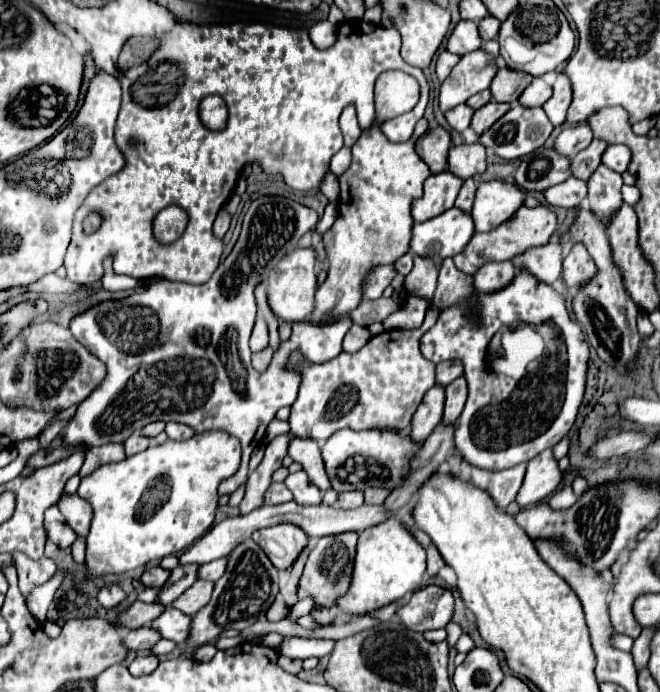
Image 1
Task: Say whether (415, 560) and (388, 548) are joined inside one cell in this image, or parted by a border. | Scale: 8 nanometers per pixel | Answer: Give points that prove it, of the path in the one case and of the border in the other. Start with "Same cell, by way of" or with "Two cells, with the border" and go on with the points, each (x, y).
Same cell, by way of (414, 566)

